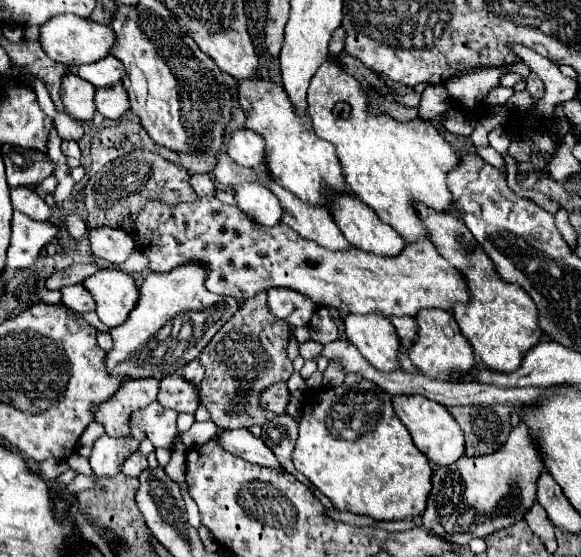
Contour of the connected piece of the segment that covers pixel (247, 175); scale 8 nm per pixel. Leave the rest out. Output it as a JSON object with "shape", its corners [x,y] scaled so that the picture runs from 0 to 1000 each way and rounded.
{"shape":[[[386,269],[375,273],[375,287],[365,305],[365,316],[382,338],[406,334],[417,327],[441,327],[441,312],[430,302],[420,302],[420,298],[410,298],[406,291],[399,291],[399,284]]]}

